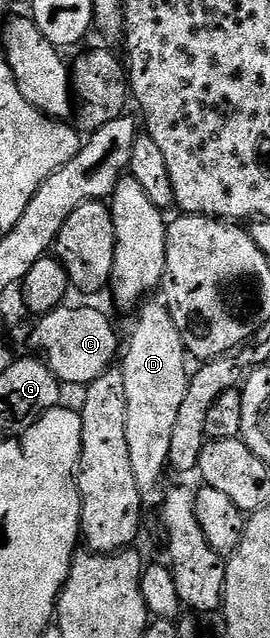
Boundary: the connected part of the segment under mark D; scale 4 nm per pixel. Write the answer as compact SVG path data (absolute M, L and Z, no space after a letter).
M146 301L139 309L139 320L129 342L125 348L121 369L125 376L126 396L126 435L128 437L129 460L133 469L133 476L137 481L137 492L141 495L143 507L146 511L154 511L163 505L164 486L161 480L167 472L170 437L173 436L174 421L177 420L178 409L185 398L190 382L189 369L187 370L187 353L184 342L177 326L173 323L172 314L168 312L162 302Z

